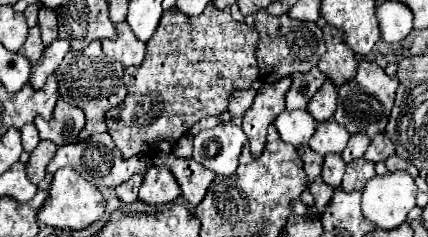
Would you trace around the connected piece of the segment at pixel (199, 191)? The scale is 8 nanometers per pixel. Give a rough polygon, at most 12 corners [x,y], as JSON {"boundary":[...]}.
{"boundary":[[160,154],[148,160],[166,166],[190,206],[202,202],[214,174],[192,158]]}

